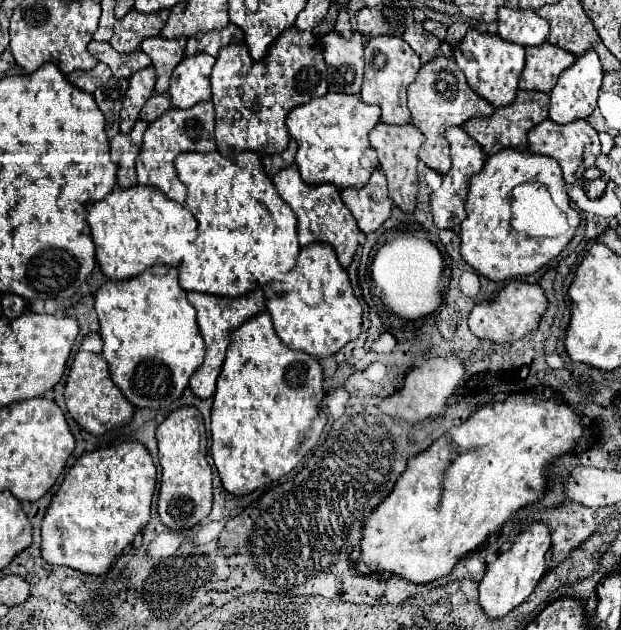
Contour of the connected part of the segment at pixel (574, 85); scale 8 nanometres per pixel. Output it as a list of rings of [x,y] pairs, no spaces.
[[[587,50],[583,56],[579,56],[575,60],[575,64],[571,68],[561,72],[555,88],[549,94],[551,96],[549,118],[557,124],[567,124],[567,122],[573,122],[579,118],[587,118],[597,106],[597,94],[601,88],[601,80],[603,80],[603,68],[601,68],[599,56],[593,50]]]

